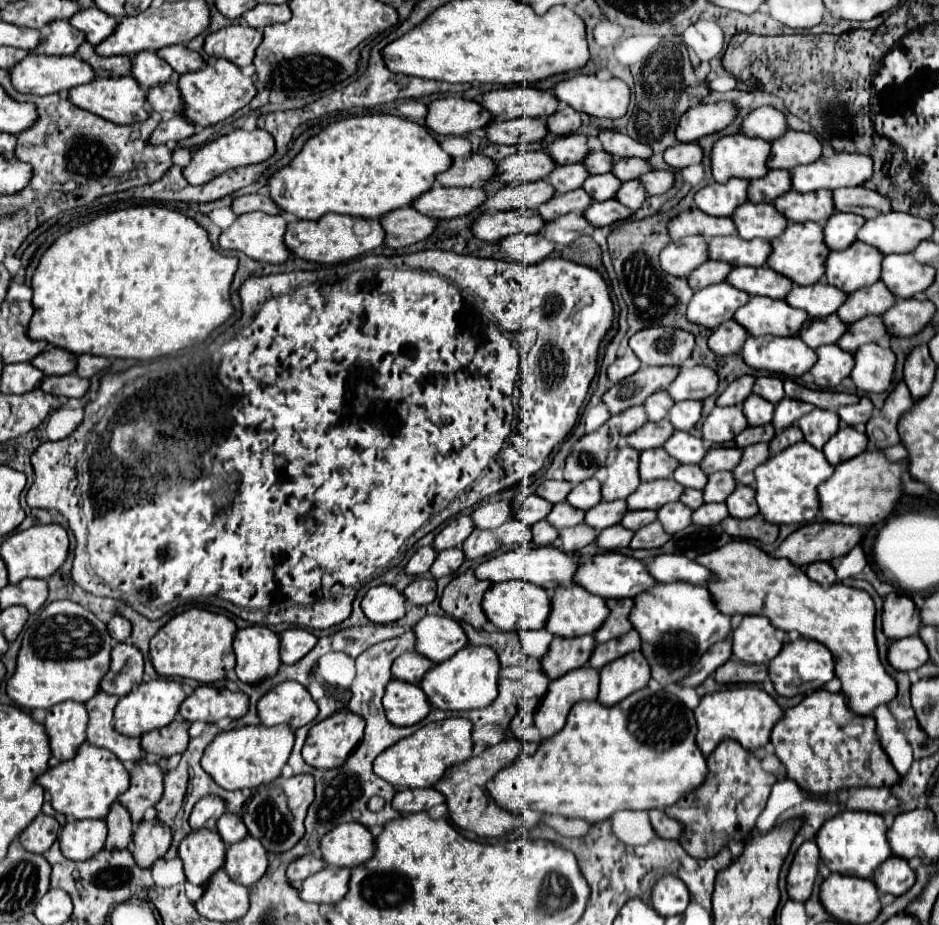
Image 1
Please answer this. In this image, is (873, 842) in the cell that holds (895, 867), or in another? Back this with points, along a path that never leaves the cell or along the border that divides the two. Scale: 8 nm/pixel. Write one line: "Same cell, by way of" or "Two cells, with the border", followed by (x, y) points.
Two cells, with the border (873, 878), (875, 868), (878, 868), (879, 864), (882, 864), (885, 860), (887, 860), (887, 858), (889, 858), (889, 856), (892, 855)

